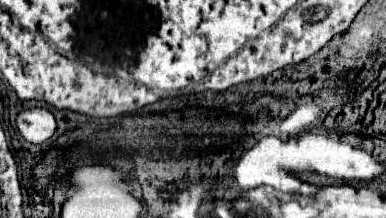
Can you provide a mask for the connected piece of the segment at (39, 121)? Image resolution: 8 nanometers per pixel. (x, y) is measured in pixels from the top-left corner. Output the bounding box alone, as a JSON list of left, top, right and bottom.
[16,107,56,143]

